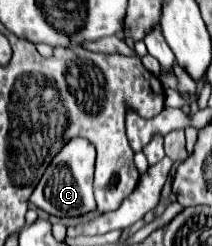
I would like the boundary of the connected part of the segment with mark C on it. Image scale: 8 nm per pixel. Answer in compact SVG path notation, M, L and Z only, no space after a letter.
M73 139L55 155L29 201L53 217L81 217L97 211L93 199L93 173L95 147L87 139Z

